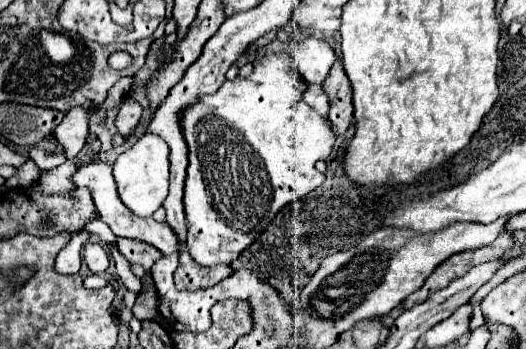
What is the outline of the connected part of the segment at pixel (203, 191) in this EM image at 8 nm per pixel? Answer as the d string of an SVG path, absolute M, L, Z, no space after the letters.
M267 52L259 62L253 62L249 78L237 76L235 80L225 80L215 94L201 96L199 102L181 112L179 124L189 148L183 196L189 226L187 248L197 264L231 264L269 226L283 206L305 198L323 184L325 174L315 170L315 162L331 154L335 132L323 116L303 102L305 90L307 84L293 66L293 54Z

